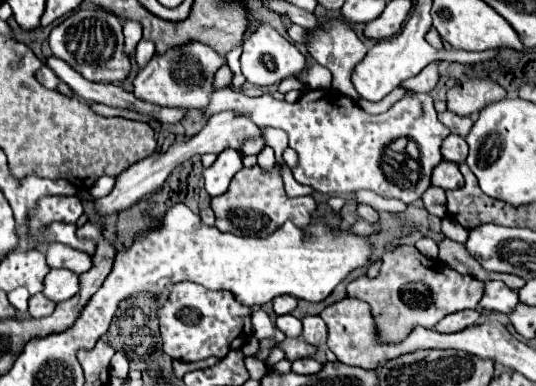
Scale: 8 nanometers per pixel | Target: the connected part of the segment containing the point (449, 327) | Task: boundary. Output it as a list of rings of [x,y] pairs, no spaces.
[[[474,309],[456,311],[452,315],[446,315],[434,329],[440,333],[456,333],[456,331],[462,331],[470,325],[476,325],[478,319],[480,319],[480,311],[474,311]]]

